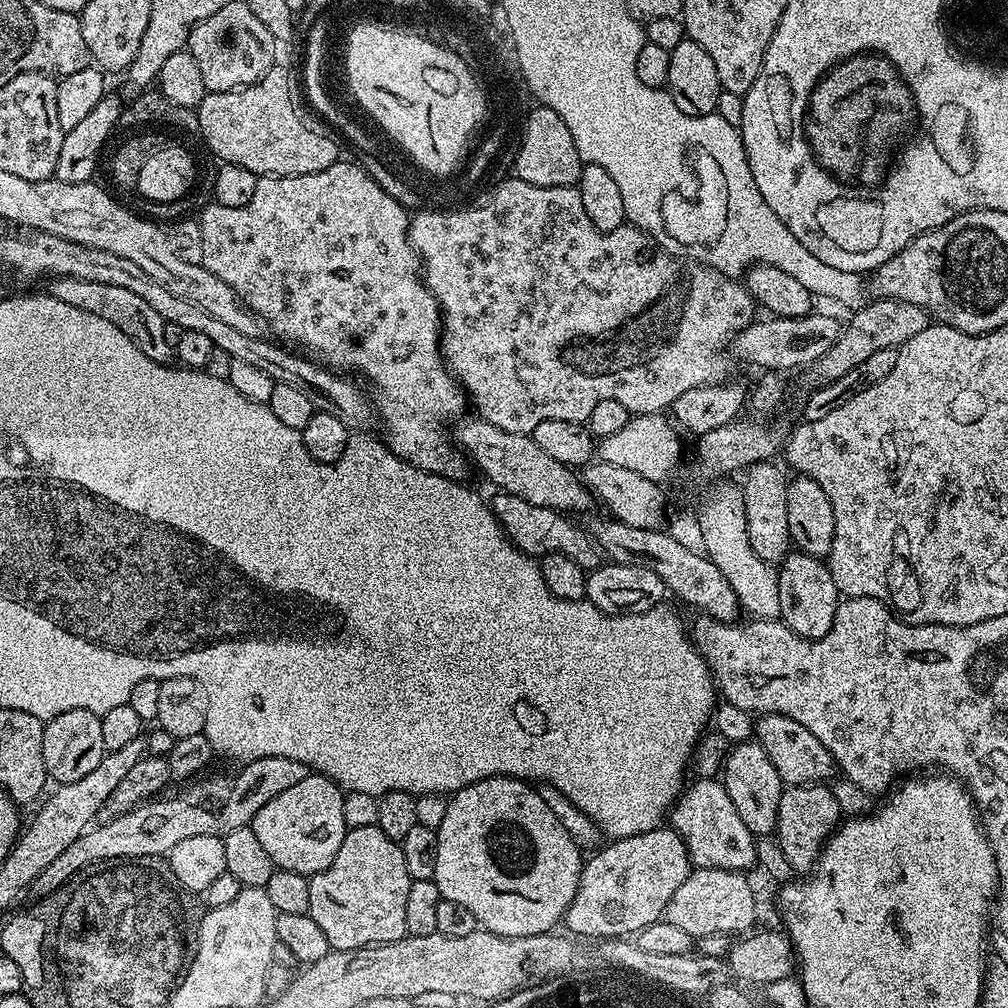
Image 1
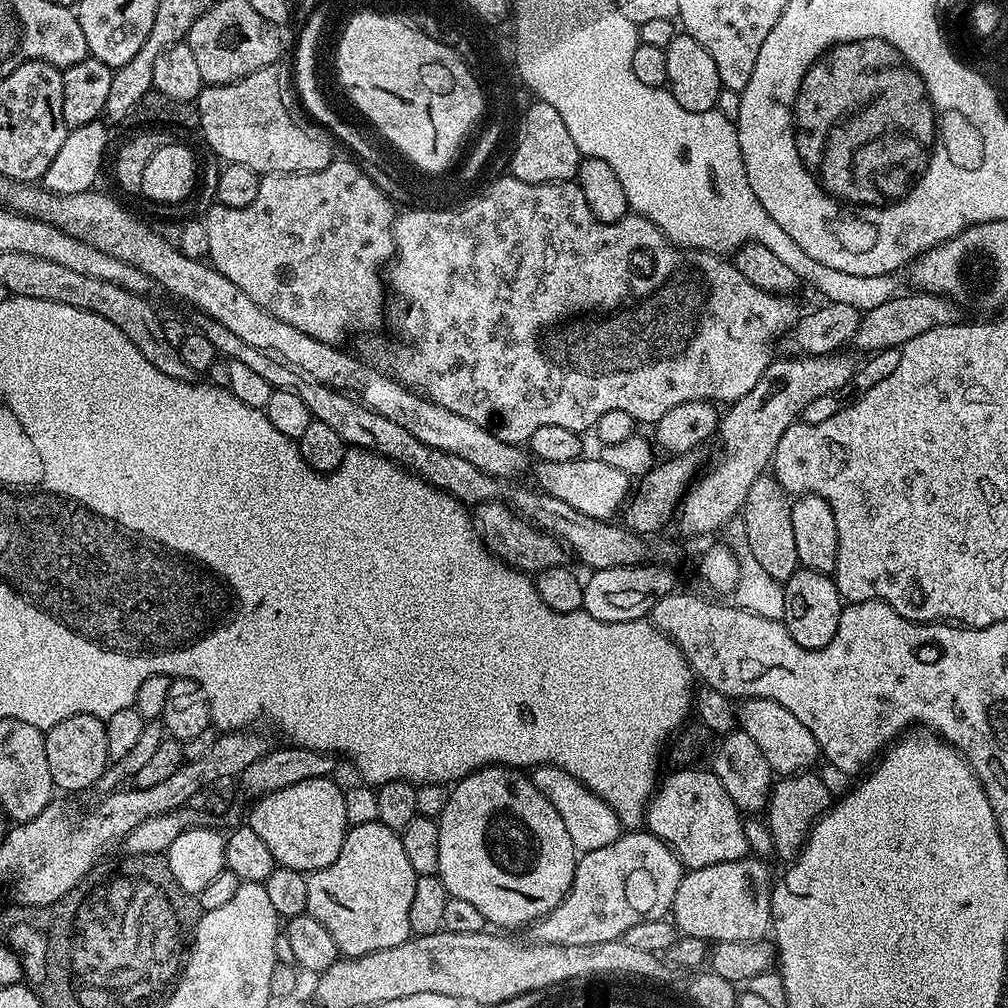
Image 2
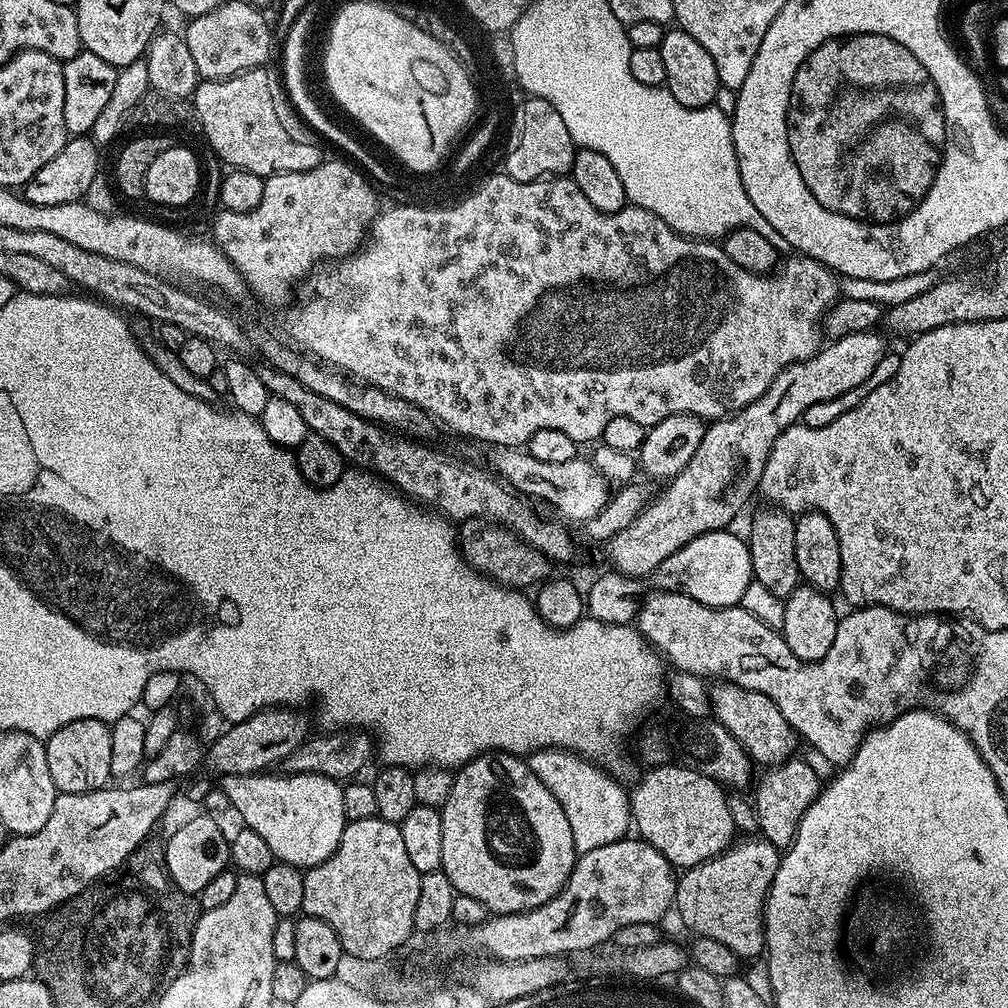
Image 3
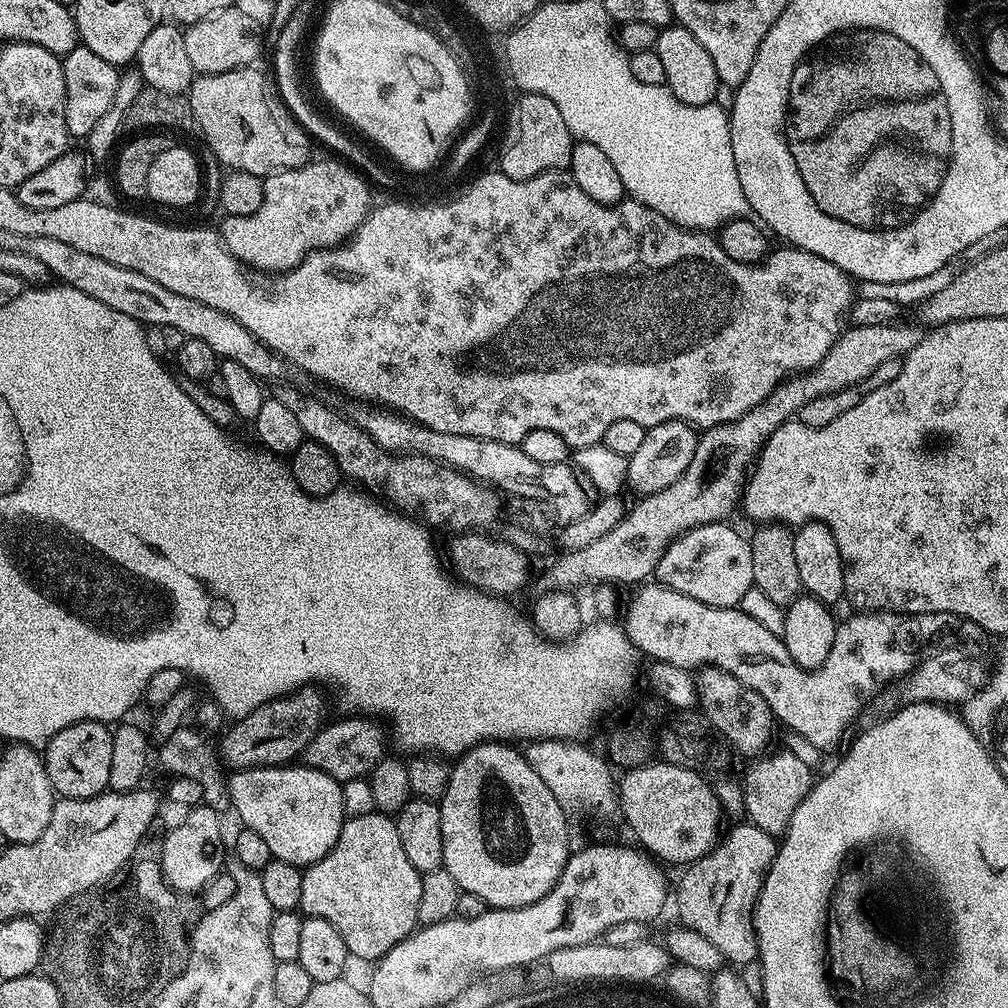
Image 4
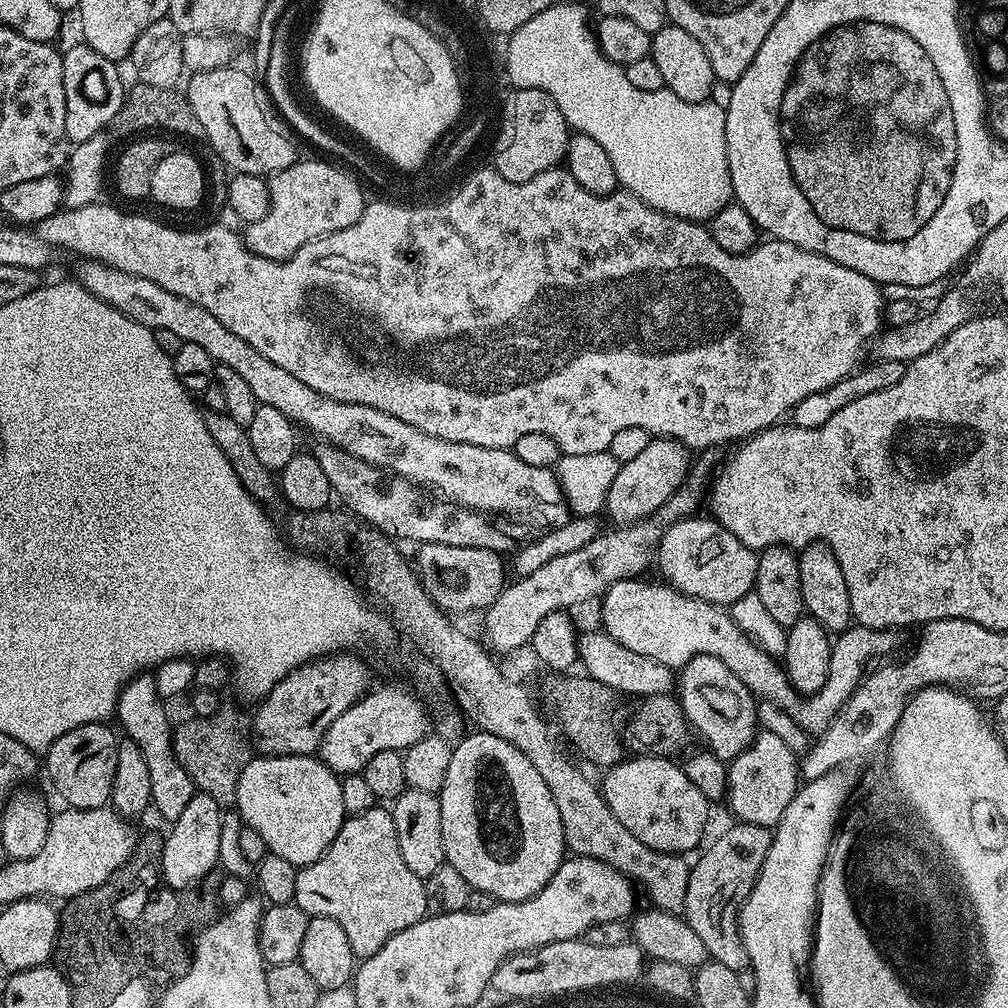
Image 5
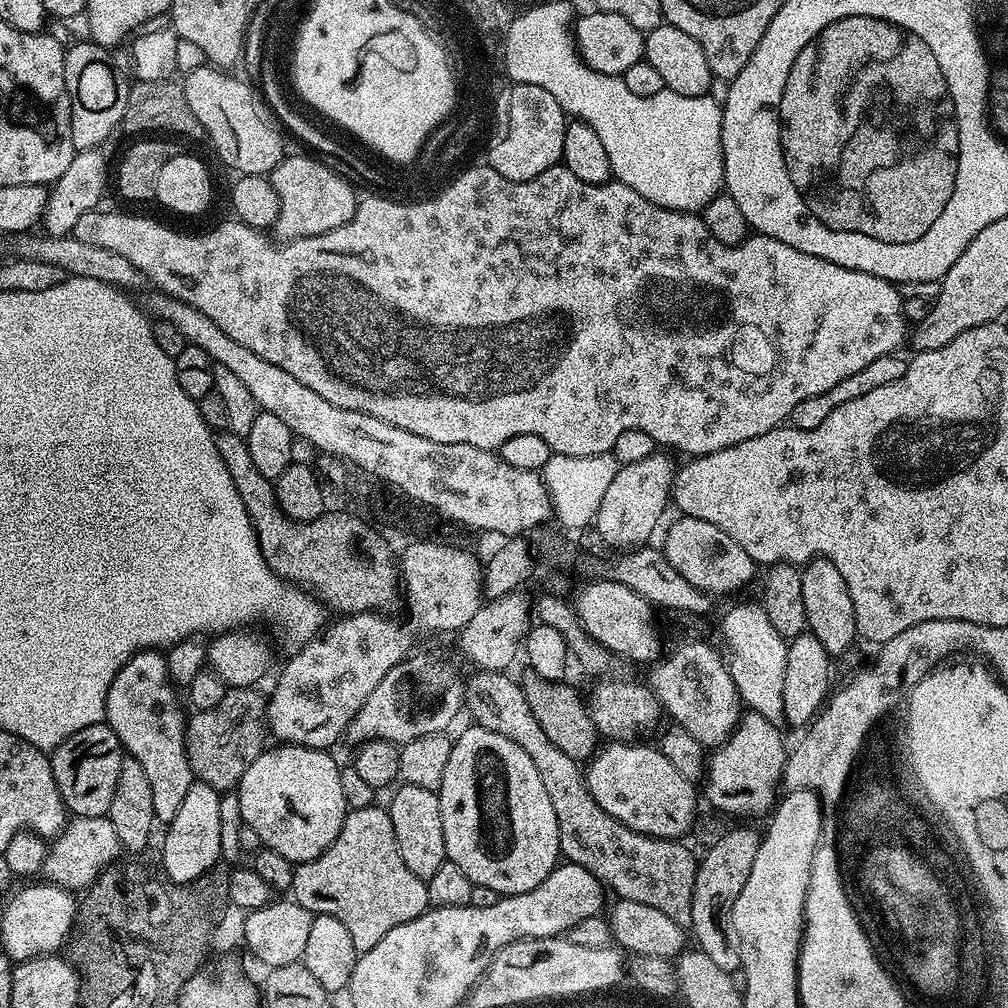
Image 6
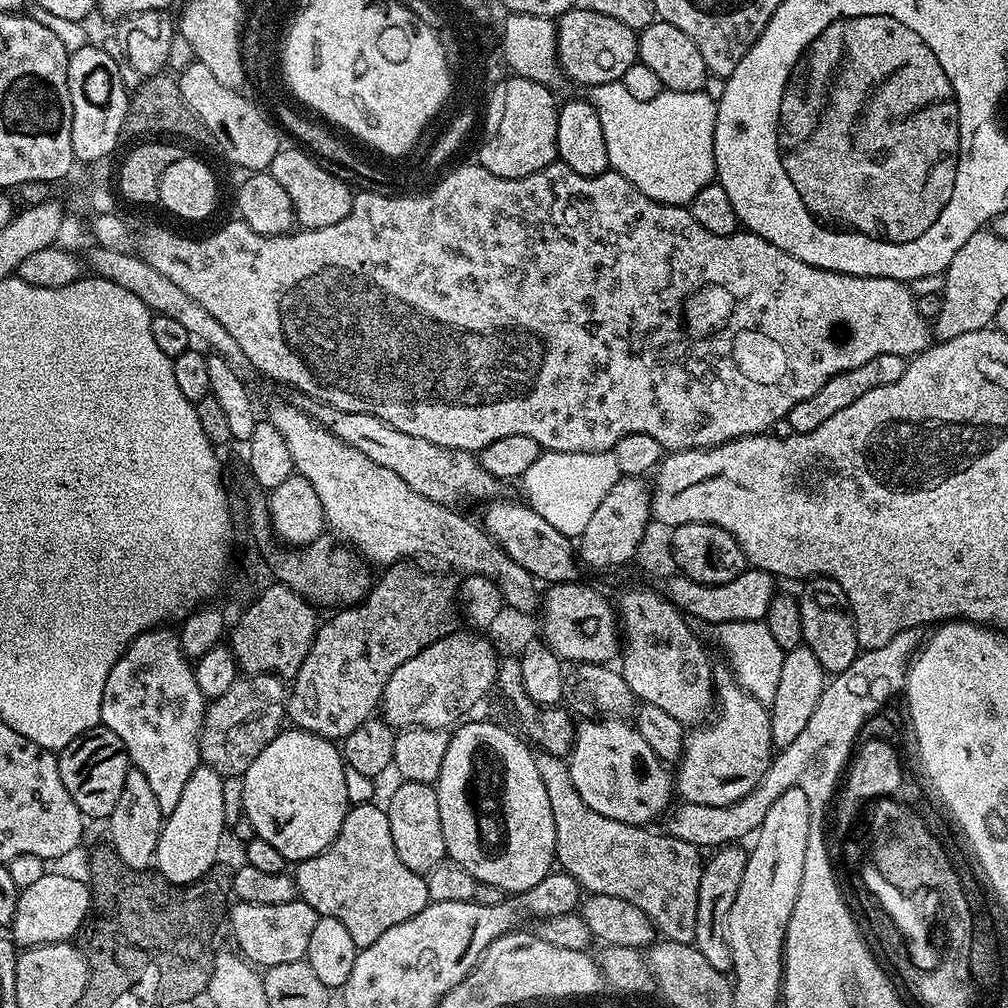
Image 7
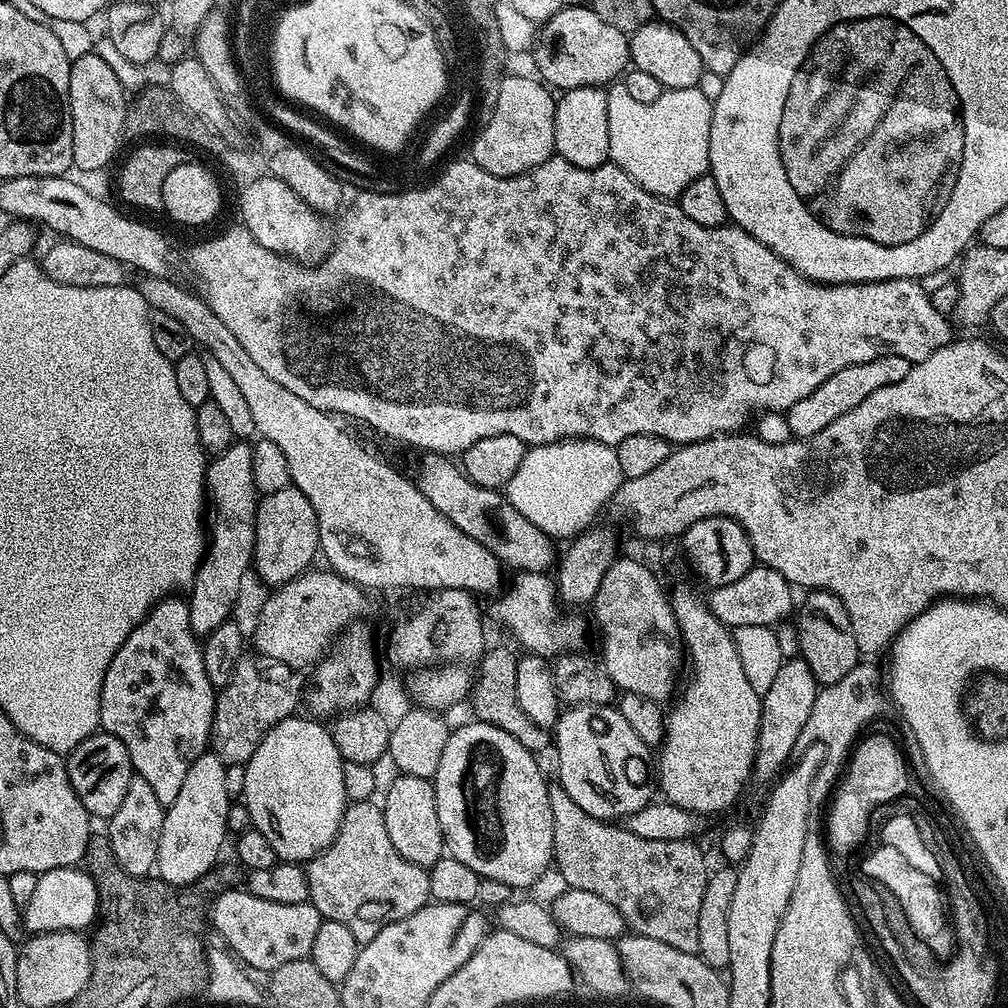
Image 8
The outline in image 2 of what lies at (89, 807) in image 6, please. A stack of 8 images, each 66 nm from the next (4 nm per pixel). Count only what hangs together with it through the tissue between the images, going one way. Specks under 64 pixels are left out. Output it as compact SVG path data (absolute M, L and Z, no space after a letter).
M78 714L58 722L44 732L46 742L46 766L50 766L50 778L61 793L84 792L93 789L109 766L106 750L106 726L99 716Z

